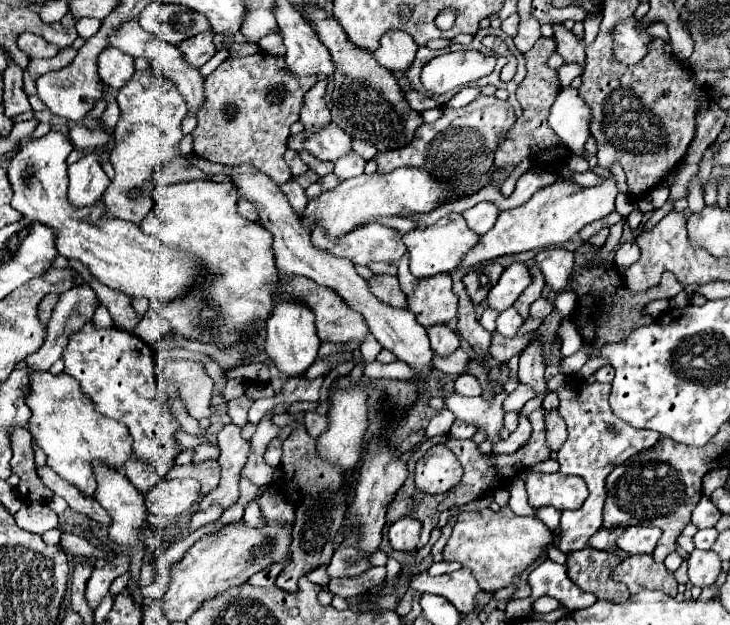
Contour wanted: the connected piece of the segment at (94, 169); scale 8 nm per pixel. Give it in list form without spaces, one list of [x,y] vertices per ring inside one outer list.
[[[97,146],[85,158],[69,164],[69,200],[73,206],[97,204],[109,184],[107,174],[101,168],[101,156],[107,146]]]

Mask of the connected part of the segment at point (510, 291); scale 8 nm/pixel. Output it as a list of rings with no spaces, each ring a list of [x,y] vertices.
[[[513,262],[503,270],[499,282],[491,288],[487,296],[487,304],[499,312],[513,306],[513,302],[521,296],[521,292],[531,284],[529,266],[523,262]]]

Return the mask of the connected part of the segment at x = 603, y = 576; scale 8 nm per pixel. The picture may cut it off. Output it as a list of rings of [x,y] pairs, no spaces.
[[[587,546],[567,554],[567,574],[583,592],[591,592],[599,600],[625,602],[631,596],[629,590],[625,584],[611,578],[611,572],[619,562],[621,558],[617,554]]]

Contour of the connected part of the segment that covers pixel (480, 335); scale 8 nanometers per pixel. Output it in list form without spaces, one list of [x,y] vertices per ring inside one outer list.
[[[461,282],[453,284],[453,294],[459,296],[459,316],[457,316],[457,334],[471,344],[477,356],[487,356],[487,348],[491,344],[491,334],[479,324],[475,316],[475,306],[469,302],[465,286]]]

